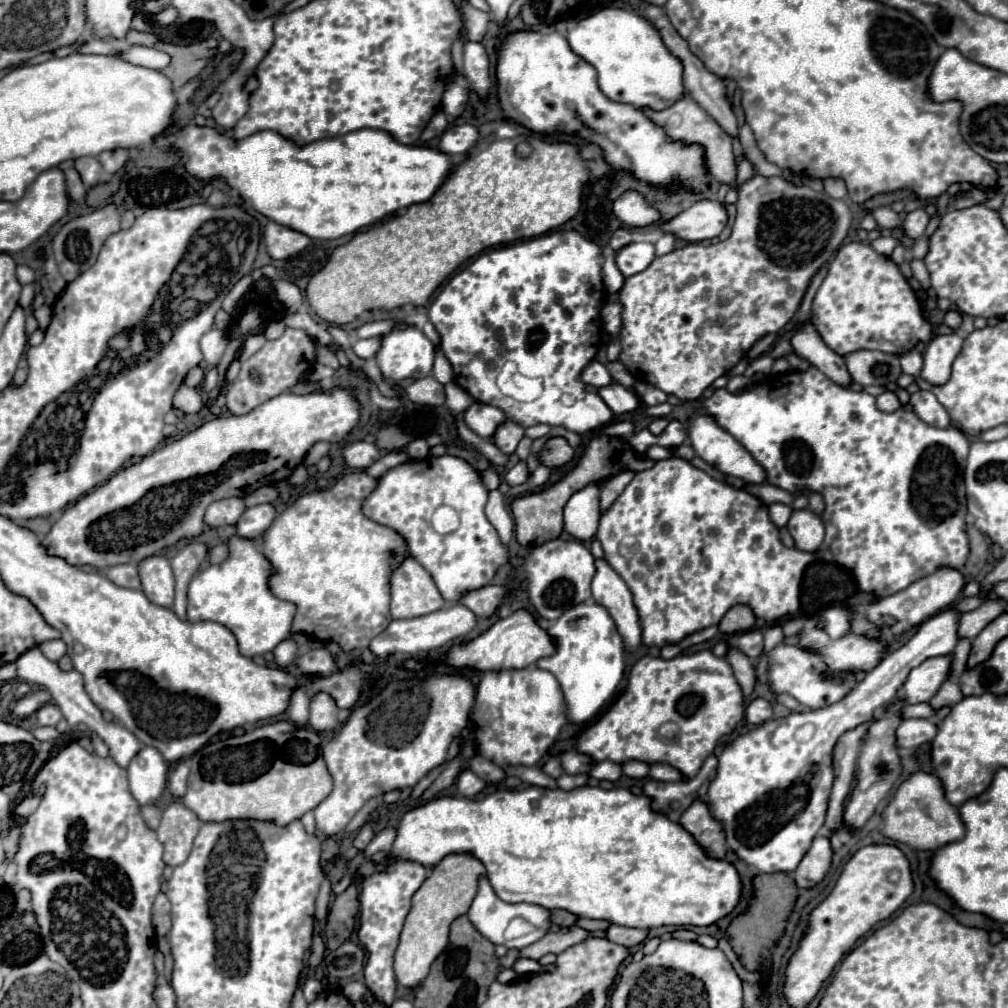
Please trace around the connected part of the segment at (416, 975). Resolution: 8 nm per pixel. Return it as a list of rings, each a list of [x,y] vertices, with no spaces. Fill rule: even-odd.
[[[451,853],[431,869],[429,877],[417,889],[417,893],[413,895],[413,907],[401,931],[393,963],[395,977],[403,987],[417,987],[427,977],[431,963],[447,947],[451,921],[469,911],[481,875],[485,875],[485,865],[481,865],[477,857],[469,857],[469,853]]]

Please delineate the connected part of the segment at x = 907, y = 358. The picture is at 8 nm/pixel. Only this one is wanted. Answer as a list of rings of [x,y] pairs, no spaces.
[[[909,351],[901,357],[901,367],[903,367],[903,373],[909,373],[909,375],[919,375],[921,369],[923,369],[923,357],[919,351]]]

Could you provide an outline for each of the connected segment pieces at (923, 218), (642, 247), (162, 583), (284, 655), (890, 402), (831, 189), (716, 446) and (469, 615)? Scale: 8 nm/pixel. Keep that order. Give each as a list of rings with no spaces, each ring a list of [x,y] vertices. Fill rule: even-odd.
[[[915,209],[911,213],[907,213],[905,221],[903,221],[903,231],[907,237],[911,239],[919,239],[925,233],[925,227],[929,223],[929,215],[925,209]]]
[[[629,243],[615,253],[615,263],[623,277],[631,277],[635,273],[645,271],[655,259],[653,243]]]
[[[153,555],[143,561],[139,561],[139,577],[141,577],[141,589],[153,601],[161,607],[173,605],[173,571],[165,557]]]
[[[285,639],[273,649],[273,655],[279,667],[287,667],[289,663],[293,663],[295,653],[297,653],[297,643],[293,639]]]
[[[885,391],[883,395],[879,395],[879,397],[877,397],[877,407],[879,407],[881,411],[893,413],[893,411],[897,411],[897,409],[901,407],[901,403],[899,403],[899,399],[895,397],[895,393]]]
[[[825,179],[825,193],[835,197],[835,199],[843,199],[847,195],[847,187],[845,187],[845,181],[841,179]]]
[[[699,415],[695,421],[691,421],[691,423],[689,423],[689,441],[691,441],[695,453],[697,453],[701,459],[705,459],[709,465],[717,467],[721,473],[731,475],[731,477],[739,477],[739,479],[743,479],[745,483],[757,483],[757,485],[761,485],[761,483],[767,481],[765,469],[761,467],[761,463],[755,461],[753,455],[751,455],[735,437],[731,437],[725,429],[721,429],[721,427],[713,421],[713,417],[709,417],[709,415]]]
[[[455,603],[447,609],[439,609],[435,613],[429,613],[429,615],[423,615],[423,617],[417,617],[417,619],[399,619],[399,621],[393,621],[387,631],[383,631],[379,637],[375,637],[369,645],[369,649],[381,657],[381,659],[387,659],[389,655],[395,655],[395,653],[405,653],[405,655],[421,655],[421,653],[427,653],[431,649],[439,649],[441,645],[453,641],[453,639],[459,639],[463,635],[467,635],[477,623],[477,615],[467,609],[465,605],[461,603]]]

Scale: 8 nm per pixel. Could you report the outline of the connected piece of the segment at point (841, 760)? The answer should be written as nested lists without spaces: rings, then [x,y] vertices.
[[[871,721],[857,725],[857,729],[849,729],[849,733],[843,733],[837,739],[837,745],[833,747],[833,773],[835,773],[835,783],[833,783],[833,793],[829,801],[829,811],[827,811],[827,821],[825,829],[837,829],[843,817],[843,799],[849,795],[851,789],[851,779],[855,773],[855,763],[861,747],[861,735],[865,729],[871,725]]]

